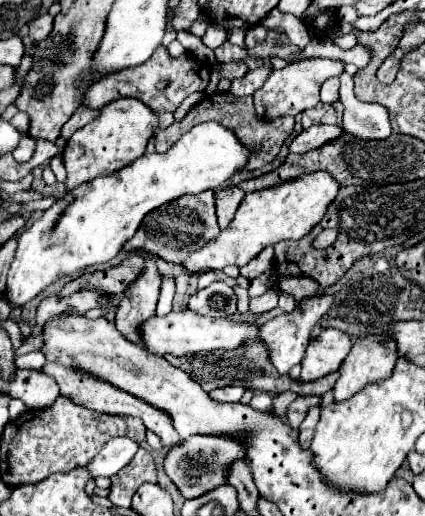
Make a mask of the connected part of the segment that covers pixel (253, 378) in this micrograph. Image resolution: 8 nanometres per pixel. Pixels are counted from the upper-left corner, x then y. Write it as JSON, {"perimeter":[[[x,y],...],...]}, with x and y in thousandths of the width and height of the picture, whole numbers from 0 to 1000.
{"perimeter":[[[574,661],[560,676],[546,680],[504,680],[504,684],[485,684],[485,688],[447,688],[447,692],[395,692],[395,700],[409,711],[438,711],[452,734],[461,734],[480,758],[499,758],[508,750],[527,750],[527,746],[574,746],[579,754],[602,754],[602,758],[626,758],[626,762],[664,762],[664,758],[692,758],[696,766],[762,766],[767,758],[776,758],[791,742],[791,734],[800,731],[795,719],[786,719],[781,727],[767,727],[758,734],[744,738],[706,738],[706,734],[682,734],[678,727],[659,727],[635,696],[626,692],[621,672],[612,672],[612,665],[602,661]]]}

